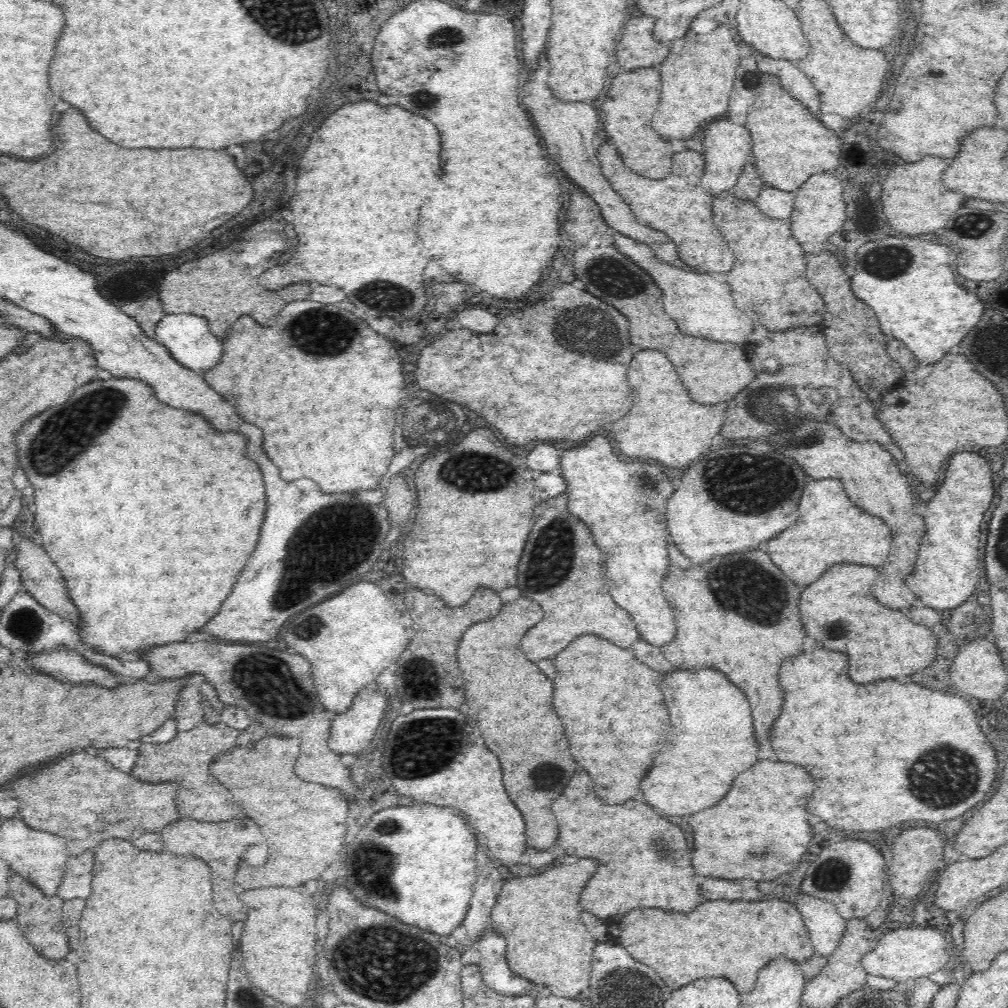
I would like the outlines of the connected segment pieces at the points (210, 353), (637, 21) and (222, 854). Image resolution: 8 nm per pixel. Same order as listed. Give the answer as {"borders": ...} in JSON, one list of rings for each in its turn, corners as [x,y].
{"borders":[[[[165,314],[155,328],[155,340],[160,342],[172,357],[183,367],[204,375],[212,366],[216,366],[222,356],[222,344],[208,326],[208,319],[201,316],[180,314]]],[[[648,16],[632,18],[624,23],[615,58],[621,71],[660,66],[666,60],[671,45],[657,41],[652,32],[654,20]]],[[[184,818],[184,820],[177,820],[171,822],[170,824],[168,824],[167,827],[164,827],[160,833],[162,840],[164,840],[164,850],[168,850],[168,852],[174,852],[174,854],[180,854],[180,856],[186,856],[186,854],[192,854],[192,856],[200,856],[200,858],[202,858],[204,862],[208,862],[213,882],[212,889],[213,889],[213,902],[214,902],[214,888],[234,888],[234,881],[233,881],[234,874],[236,874],[236,868],[238,868],[238,862],[240,862],[242,858],[240,858],[240,854],[236,854],[236,848],[234,848],[232,844],[240,842],[242,838],[246,838],[244,834],[240,834],[240,830],[252,830],[252,832],[256,832],[256,830],[258,830],[256,826],[250,826],[250,824],[256,824],[256,822],[254,822],[254,820],[238,820],[238,822],[236,822],[236,820],[230,820],[230,822],[222,822],[222,826],[220,826],[220,824],[208,824],[208,822],[198,822],[198,820],[188,820],[188,818]]]]}

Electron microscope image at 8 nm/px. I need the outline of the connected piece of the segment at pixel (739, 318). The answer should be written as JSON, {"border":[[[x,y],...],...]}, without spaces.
{"border":[[[612,231],[611,235],[615,247],[648,273],[661,288],[664,310],[668,316],[672,316],[670,320],[674,320],[682,332],[686,332],[688,336],[702,336],[716,342],[732,342],[738,346],[746,342],[748,334],[754,330],[754,325],[748,316],[744,316],[736,308],[730,296],[730,286],[726,282],[718,282],[710,274],[696,274],[696,272],[680,270],[660,260],[652,247],[647,244],[619,232]]]}

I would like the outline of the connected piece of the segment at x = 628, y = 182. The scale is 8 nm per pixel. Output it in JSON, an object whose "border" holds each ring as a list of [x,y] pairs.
{"border":[[[604,137],[605,141],[597,150],[603,175],[610,181],[612,188],[622,197],[624,202],[627,202],[634,213],[635,219],[643,225],[649,225],[650,228],[662,230],[666,232],[674,244],[678,246],[680,259],[684,263],[700,268],[700,272],[728,272],[734,266],[734,254],[728,248],[728,242],[724,240],[724,236],[720,234],[720,230],[712,224],[712,196],[706,194],[700,188],[700,178],[704,172],[705,156],[694,150],[686,150],[678,154],[678,174],[670,174],[664,180],[648,180],[644,176],[637,175],[630,167],[627,167],[622,161],[620,152],[616,150],[616,146],[612,142],[606,142],[608,138]]]}

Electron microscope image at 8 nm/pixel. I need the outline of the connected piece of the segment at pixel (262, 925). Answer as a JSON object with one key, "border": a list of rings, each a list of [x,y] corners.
{"border":[[[270,886],[246,890],[242,894],[242,900],[250,908],[240,940],[240,950],[246,956],[248,978],[268,996],[288,1006],[300,1006],[308,998],[312,968],[316,962],[314,898],[306,892],[304,886]]]}

